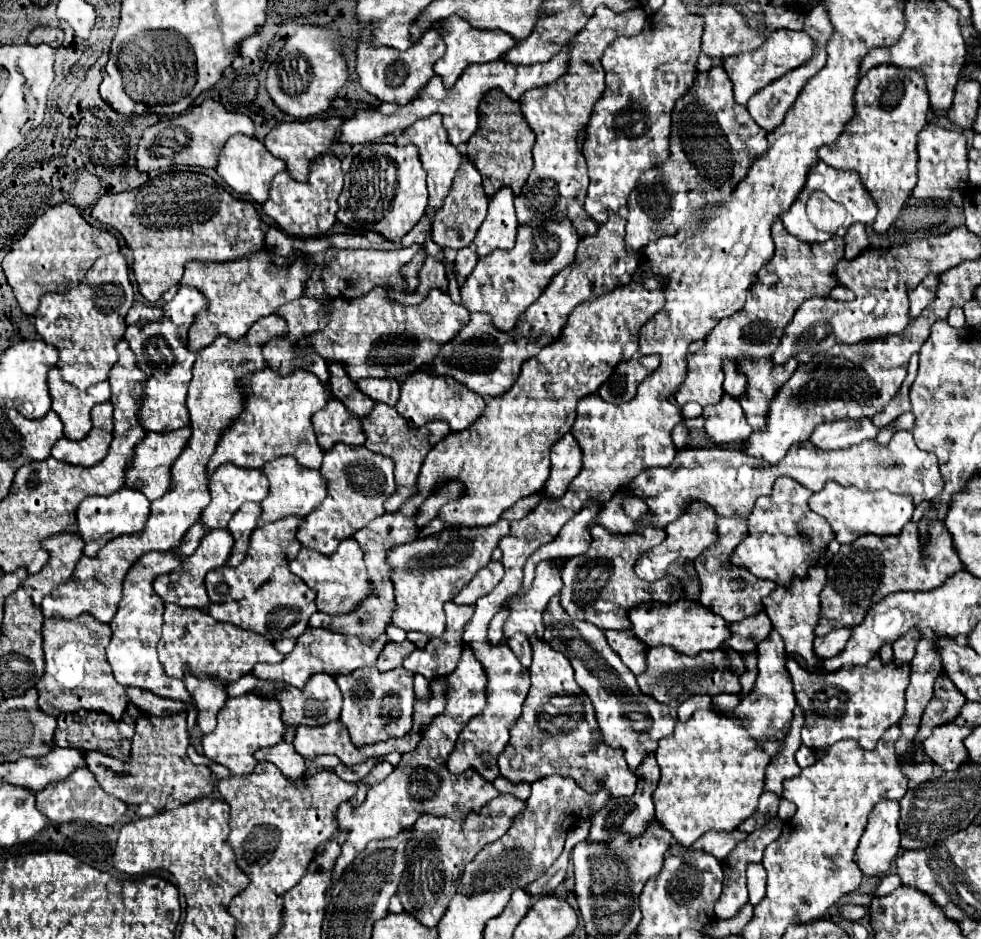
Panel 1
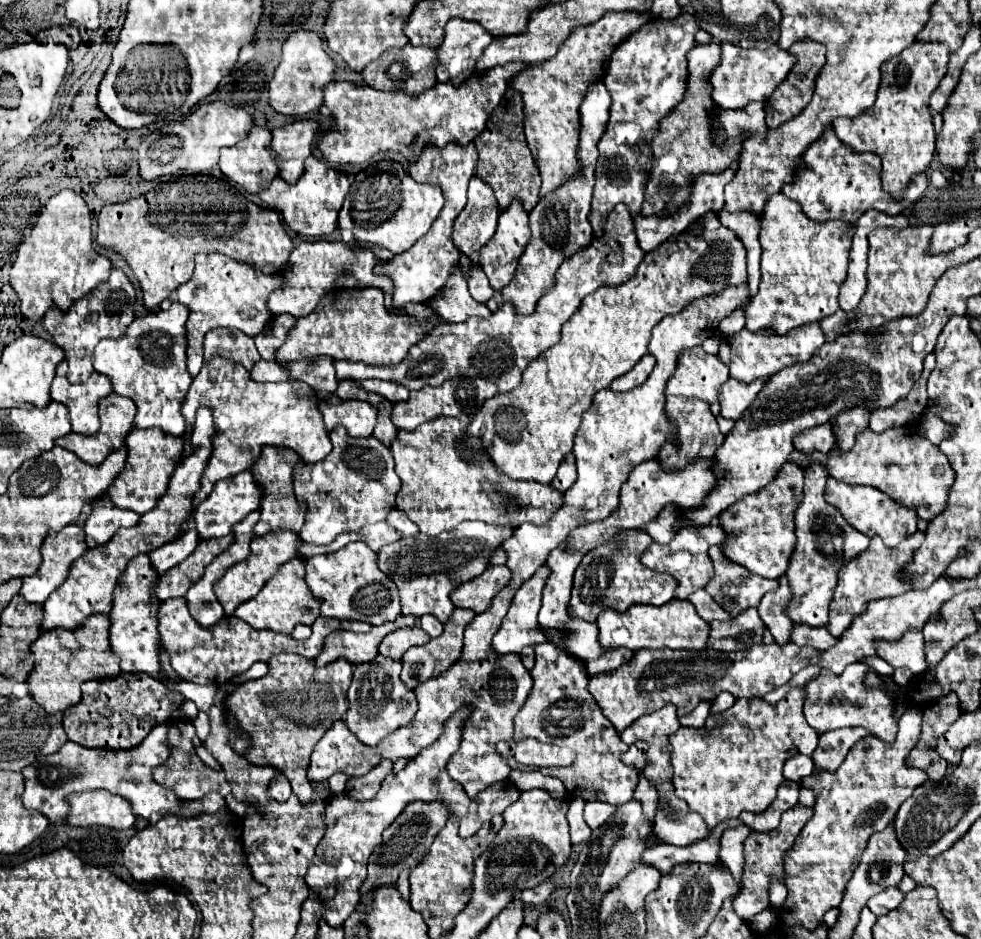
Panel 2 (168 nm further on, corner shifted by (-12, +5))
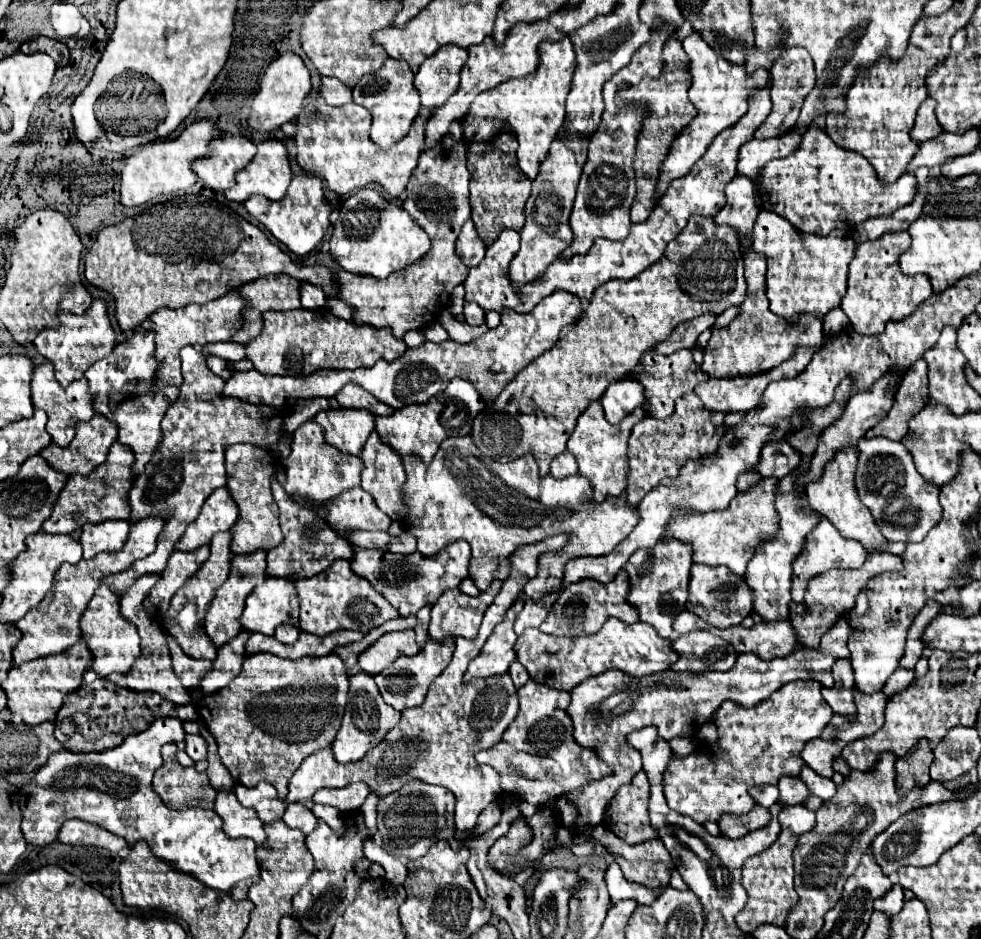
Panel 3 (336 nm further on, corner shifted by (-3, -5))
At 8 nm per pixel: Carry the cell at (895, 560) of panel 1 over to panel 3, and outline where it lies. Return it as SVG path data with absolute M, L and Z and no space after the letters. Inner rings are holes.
M829 569L809 581L803 603L789 603L789 621L797 633L797 639L803 647L819 647L819 639L837 623L839 613L849 611L855 605L855 595L865 587L865 571L863 569Z

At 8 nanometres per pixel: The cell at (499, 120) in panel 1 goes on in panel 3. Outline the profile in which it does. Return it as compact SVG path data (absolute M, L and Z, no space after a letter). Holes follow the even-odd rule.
M499 133L493 141L485 145L485 149L483 143L473 143L467 149L467 157L469 157L467 165L471 173L471 183L469 183L471 219L475 223L479 239L485 245L491 245L507 225L515 231L521 231L523 227L523 209L529 199L531 181L519 169L515 151L517 151L517 139L507 133Z

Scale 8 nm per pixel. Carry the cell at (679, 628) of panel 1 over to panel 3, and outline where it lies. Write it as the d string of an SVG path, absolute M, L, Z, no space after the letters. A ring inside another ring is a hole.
M609 619L595 635L575 638L545 635L539 629L525 629L513 649L517 653L517 661L529 671L531 679L561 691L571 691L587 677L609 669L619 669L631 677L643 677L667 671L675 661L675 655L671 655L671 641L659 639L653 627L647 627L647 623L627 627L625 623L619 623L619 619Z

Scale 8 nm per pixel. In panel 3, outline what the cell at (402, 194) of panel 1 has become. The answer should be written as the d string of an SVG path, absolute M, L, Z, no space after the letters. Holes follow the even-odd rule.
M359 189L343 201L329 245L329 253L345 271L375 279L385 279L393 271L409 267L431 247L427 233L411 223L407 211L403 213L401 207L385 201L375 189Z

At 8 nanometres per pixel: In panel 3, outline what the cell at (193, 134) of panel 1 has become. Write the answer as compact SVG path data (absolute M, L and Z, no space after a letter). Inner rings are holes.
M207 119L195 121L183 129L183 133L173 141L155 141L149 145L143 145L135 155L131 155L125 161L123 173L121 173L121 205L123 207L135 207L143 205L149 199L165 193L177 193L189 189L197 177L191 171L191 163L197 157L207 155L211 133L215 131L215 125Z

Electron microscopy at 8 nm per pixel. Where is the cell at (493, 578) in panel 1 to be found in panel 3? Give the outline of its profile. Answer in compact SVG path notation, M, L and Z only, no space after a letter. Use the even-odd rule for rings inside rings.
M501 581L491 583L491 587L479 597L465 597L459 589L447 589L431 611L429 637L435 643L445 643L447 639L473 639L479 631L483 613L487 605L493 603L501 589Z

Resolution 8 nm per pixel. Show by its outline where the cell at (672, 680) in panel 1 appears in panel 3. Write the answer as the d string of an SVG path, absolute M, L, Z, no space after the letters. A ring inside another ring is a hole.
M841 619L835 623L835 627L831 627L831 631L827 631L827 635L823 635L821 645L817 649L797 647L791 655L781 659L771 659L771 663L763 663L763 659L755 659L755 655L739 655L735 667L731 667L725 673L707 671L703 675L691 675L691 673L663 671L663 673L645 675L631 683L631 677L623 675L621 671L605 671L603 675L585 679L579 687L575 687L575 691L571 691L571 703L567 707L567 715L573 721L573 737L581 747L593 749L607 765L615 765L615 767L611 777L589 783L581 789L575 789L555 799L563 825L573 835L583 835L587 827L601 825L603 821L601 813L605 813L607 803L611 801L617 787L621 787L623 783L631 783L631 777L641 769L639 751L627 743L627 735L631 731L653 725L657 729L657 735L665 741L671 741L673 737L695 739L693 731L709 723L711 715L717 711L717 707L723 701L731 697L733 691L739 691L739 705L753 707L755 703L761 703L763 699L767 699L767 695L771 695L773 691L777 691L779 687L791 681L819 679L825 687L833 687L831 667L837 659L849 657L847 651L849 631L851 627L847 619ZM575 801L579 807L575 807ZM575 811L581 811L583 815L587 811L587 817L577 817Z

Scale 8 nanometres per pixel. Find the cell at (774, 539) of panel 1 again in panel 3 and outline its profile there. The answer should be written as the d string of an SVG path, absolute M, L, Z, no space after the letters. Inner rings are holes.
M763 479L751 491L739 493L723 511L681 511L675 509L663 533L663 539L679 539L693 547L693 563L701 565L727 565L737 575L743 575L759 535L775 531L775 487L777 479Z

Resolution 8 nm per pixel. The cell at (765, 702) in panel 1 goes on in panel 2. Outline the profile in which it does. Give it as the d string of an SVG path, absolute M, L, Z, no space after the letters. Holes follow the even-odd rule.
M784 577L778 579L780 589L774 593L766 593L758 605L758 613L762 621L766 623L768 631L774 635L774 641L778 645L790 643L790 633L792 633L792 621L788 621L788 615L784 613L784 605L788 605L788 597L792 595L788 589L788 581Z

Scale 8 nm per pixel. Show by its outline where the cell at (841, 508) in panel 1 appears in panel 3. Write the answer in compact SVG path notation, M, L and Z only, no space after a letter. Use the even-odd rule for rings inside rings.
M841 447L839 451L835 451L835 457L823 467L823 475L815 483L807 483L805 495L811 503L811 507L815 511L819 511L823 517L827 517L843 537L863 543L863 547L867 547L867 551L869 551L869 549L887 545L887 541L883 539L879 527L875 527L875 519L873 519L871 511L867 511L867 507L857 497L857 491L855 491L857 459L859 459L857 447L847 447L847 449Z

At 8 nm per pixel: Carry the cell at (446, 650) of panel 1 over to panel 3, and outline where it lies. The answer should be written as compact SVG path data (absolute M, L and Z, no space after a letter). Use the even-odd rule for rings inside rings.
M451 639L451 643L443 643L443 647L439 647L439 643L427 641L417 655L413 655L413 657L403 655L387 671L381 671L379 675L375 675L375 683L383 695L383 701L397 711L405 711L409 707L419 707L423 703L433 679L449 665L449 661L453 657L453 647L455 647L453 639Z

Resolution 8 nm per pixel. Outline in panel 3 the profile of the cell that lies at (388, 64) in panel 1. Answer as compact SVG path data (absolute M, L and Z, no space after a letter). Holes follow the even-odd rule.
M387 59L383 67L377 73L371 73L363 77L353 87L353 101L365 109L371 111L371 141L379 145L381 149L389 149L399 139L403 139L409 133L411 123L419 115L419 95L413 89L413 73L407 69L407 63ZM381 73L381 77L379 77ZM385 73L385 75L383 75Z

